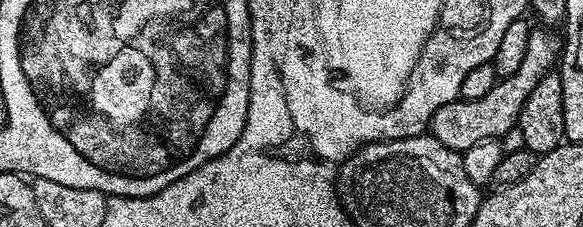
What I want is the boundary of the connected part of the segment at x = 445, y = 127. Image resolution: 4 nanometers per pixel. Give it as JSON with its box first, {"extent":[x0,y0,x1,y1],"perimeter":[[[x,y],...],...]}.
{"extent":[428,27,560,151],"perimeter":[[[538,27],[531,32],[528,39],[528,51],[524,51],[524,60],[520,62],[520,67],[512,71],[512,75],[501,78],[488,91],[488,95],[483,95],[480,99],[471,101],[457,100],[452,103],[444,103],[436,115],[432,115],[428,129],[429,132],[439,141],[444,143],[444,147],[464,151],[480,139],[502,139],[506,133],[515,128],[518,123],[518,116],[524,107],[528,95],[532,95],[536,83],[544,79],[544,75],[555,68],[560,57],[560,37],[546,27]]]}

